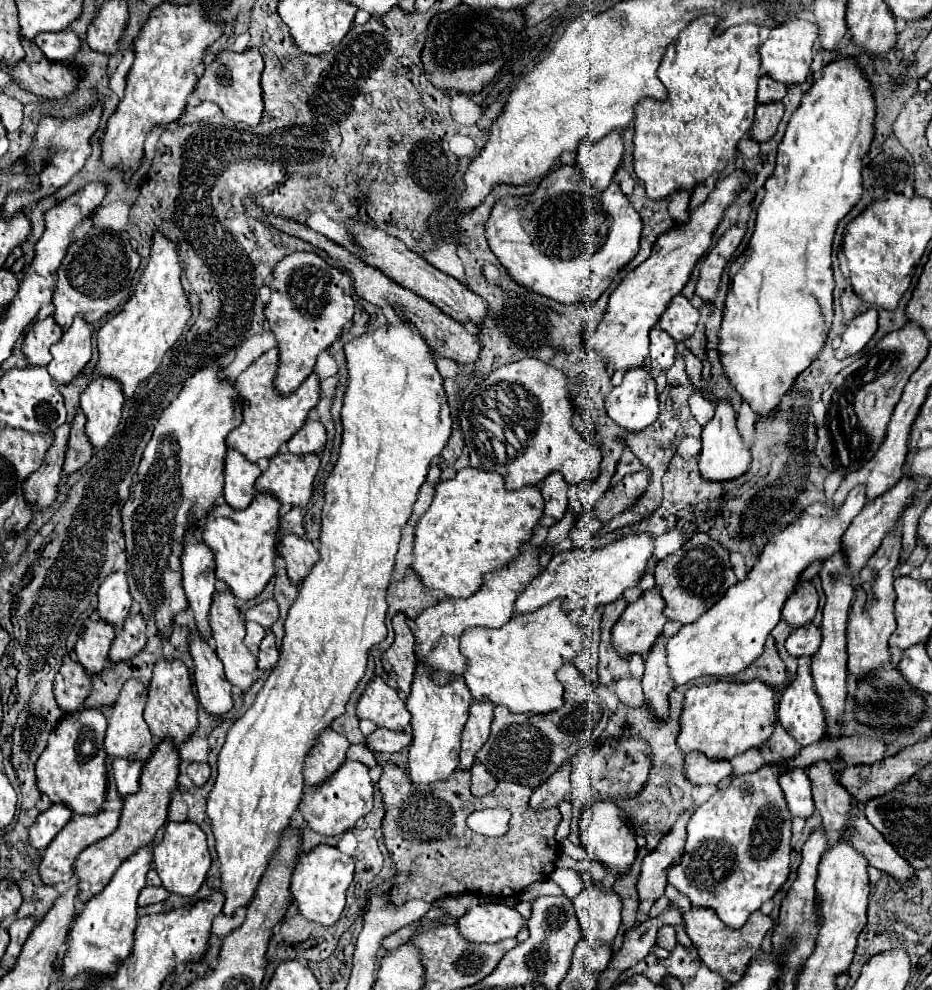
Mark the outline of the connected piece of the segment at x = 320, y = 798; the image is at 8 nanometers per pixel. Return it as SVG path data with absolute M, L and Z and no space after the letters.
M344 761L336 773L332 773L322 785L308 789L302 795L298 811L306 819L306 825L320 835L340 835L356 825L372 809L372 779L368 767L358 761Z

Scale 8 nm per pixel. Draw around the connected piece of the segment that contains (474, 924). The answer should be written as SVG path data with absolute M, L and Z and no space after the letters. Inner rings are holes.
M488 903L470 909L458 919L460 933L476 943L496 943L500 939L516 937L526 925L526 919L508 905Z

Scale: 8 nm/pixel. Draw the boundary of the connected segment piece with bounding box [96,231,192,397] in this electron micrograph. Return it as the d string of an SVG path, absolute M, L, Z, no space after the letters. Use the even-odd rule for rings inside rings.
M156 231L152 235L150 261L136 285L134 295L124 303L122 311L108 319L96 333L100 349L96 371L100 375L118 379L122 383L122 391L128 397L132 397L136 387L156 371L164 353L178 341L192 315L190 299L182 289L180 275L182 267L178 261L176 245L172 245L168 237Z

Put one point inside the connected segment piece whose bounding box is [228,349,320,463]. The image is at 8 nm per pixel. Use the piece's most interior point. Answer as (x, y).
(270, 420)

